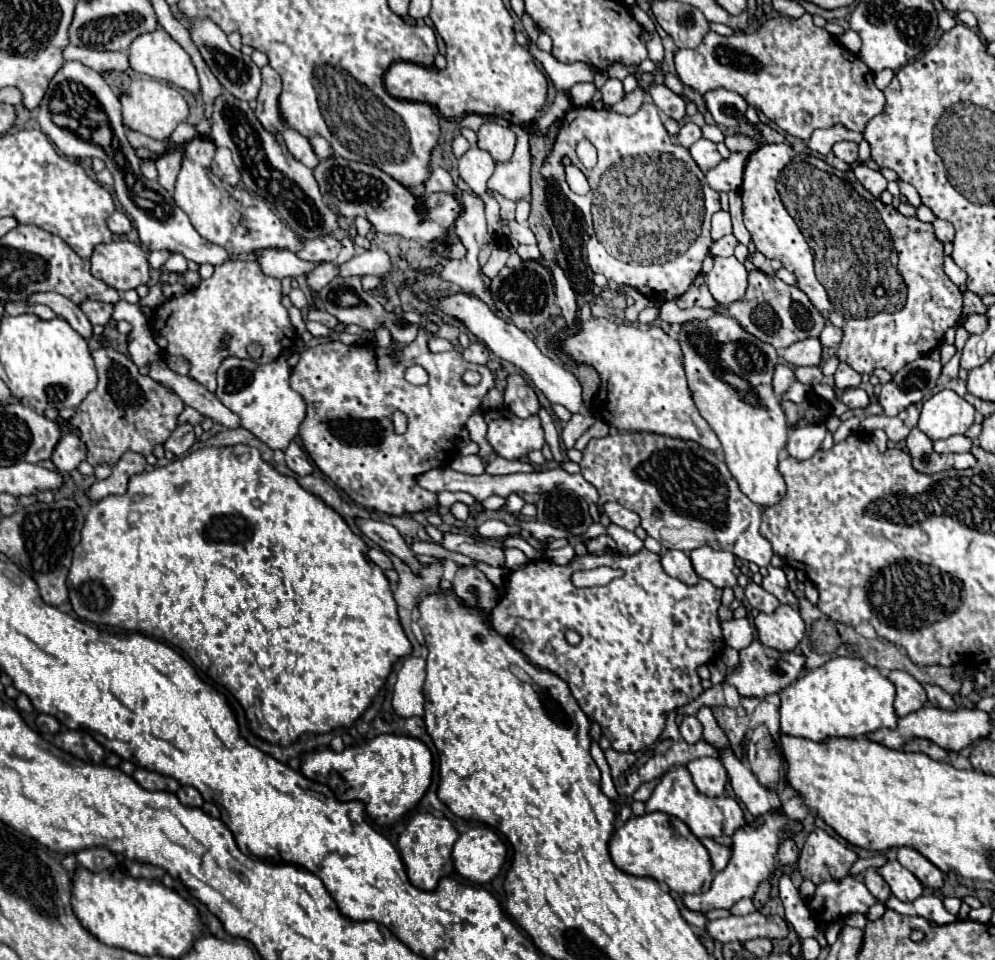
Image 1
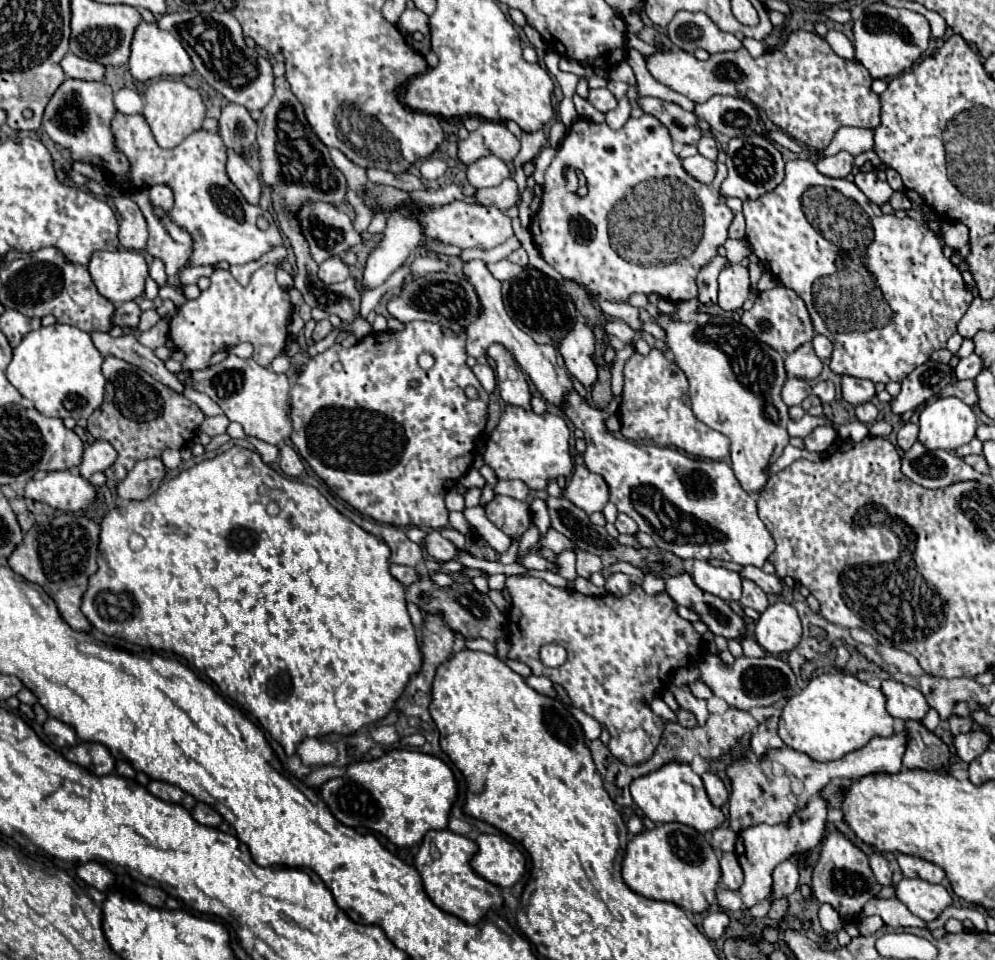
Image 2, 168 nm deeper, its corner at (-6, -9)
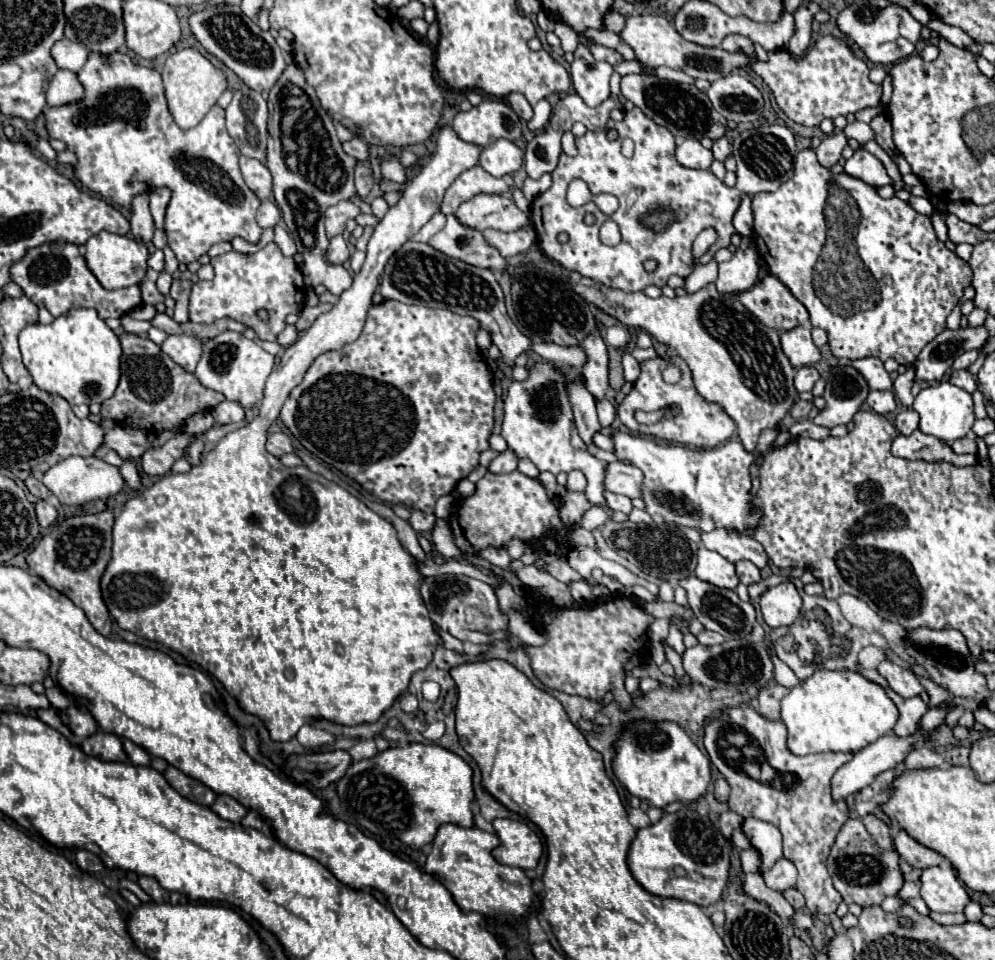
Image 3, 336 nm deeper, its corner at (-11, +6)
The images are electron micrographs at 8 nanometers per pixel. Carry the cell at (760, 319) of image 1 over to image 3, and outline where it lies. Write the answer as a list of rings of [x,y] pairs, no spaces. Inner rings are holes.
[[[768,274],[764,280],[760,280],[758,284],[754,284],[750,290],[740,294],[740,302],[766,326],[782,332],[788,332],[800,324],[810,324],[810,316],[808,310],[804,308],[804,304],[800,304],[800,300],[796,300],[796,296],[792,296],[792,292],[788,292],[788,286],[784,286],[776,276]]]

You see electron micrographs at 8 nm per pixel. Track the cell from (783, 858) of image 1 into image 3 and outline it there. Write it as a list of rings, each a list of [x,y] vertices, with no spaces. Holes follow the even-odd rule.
[[[780,858],[768,872],[762,874],[764,876],[764,882],[770,890],[776,890],[776,892],[784,892],[788,888],[792,888],[796,884],[796,866],[786,860],[786,858]]]

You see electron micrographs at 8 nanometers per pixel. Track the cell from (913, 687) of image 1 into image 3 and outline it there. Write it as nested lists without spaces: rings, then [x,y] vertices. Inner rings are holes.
[[[884,660],[878,664],[878,672],[888,680],[888,686],[904,696],[904,698],[912,698],[912,696],[920,696],[924,692],[924,686],[920,684],[920,680],[916,678],[914,672],[910,670],[904,670],[900,666],[896,666],[894,662],[890,660]]]

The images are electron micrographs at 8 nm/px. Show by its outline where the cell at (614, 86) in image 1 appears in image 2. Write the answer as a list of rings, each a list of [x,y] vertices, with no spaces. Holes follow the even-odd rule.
[[[589,89],[587,101],[601,113],[607,113],[617,107],[617,99],[613,97],[613,93],[609,89]]]

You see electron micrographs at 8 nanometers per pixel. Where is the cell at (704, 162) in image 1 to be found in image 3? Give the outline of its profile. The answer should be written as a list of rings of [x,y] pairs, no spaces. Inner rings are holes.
[[[684,140],[676,148],[676,160],[686,168],[708,170],[710,164],[714,162],[714,156],[712,156],[712,150],[704,148],[698,140]]]

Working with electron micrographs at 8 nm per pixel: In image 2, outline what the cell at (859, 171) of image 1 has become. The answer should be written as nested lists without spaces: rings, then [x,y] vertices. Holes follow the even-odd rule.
[[[859,171],[859,173],[855,175],[853,183],[855,183],[875,205],[887,203],[887,201],[891,199],[891,195],[893,195],[893,189],[889,187],[889,183],[877,179],[875,171],[867,171],[867,173]]]

